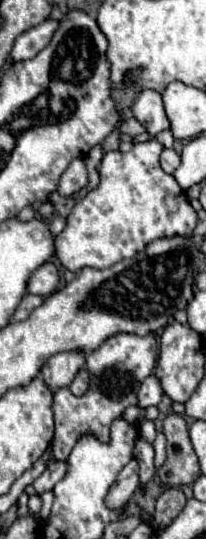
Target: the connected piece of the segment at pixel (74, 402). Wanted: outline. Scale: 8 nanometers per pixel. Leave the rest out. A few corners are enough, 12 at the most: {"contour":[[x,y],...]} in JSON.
{"contour":[[114,334],[86,356],[90,390],[54,392],[54,460],[108,440],[156,364],[154,334]]}

